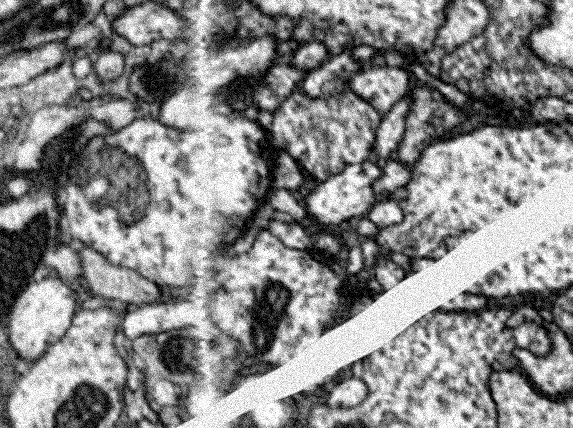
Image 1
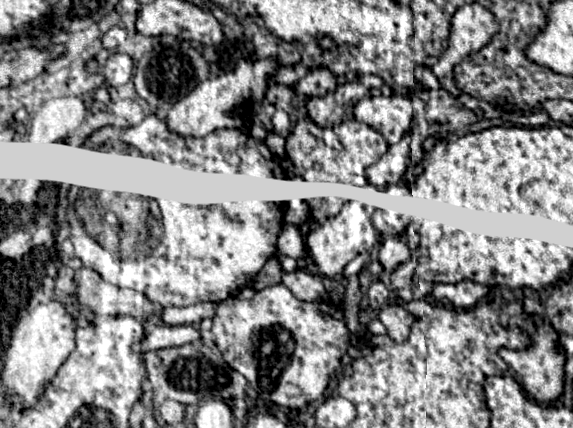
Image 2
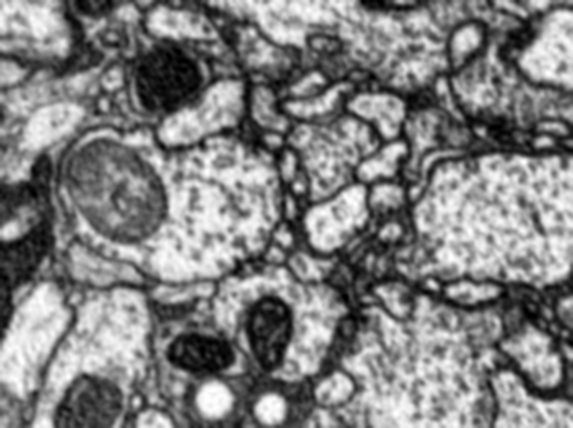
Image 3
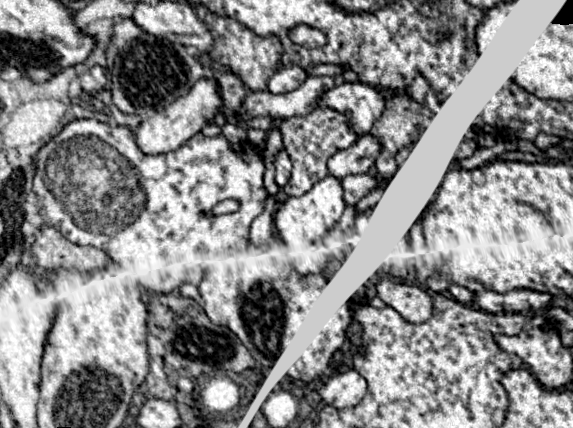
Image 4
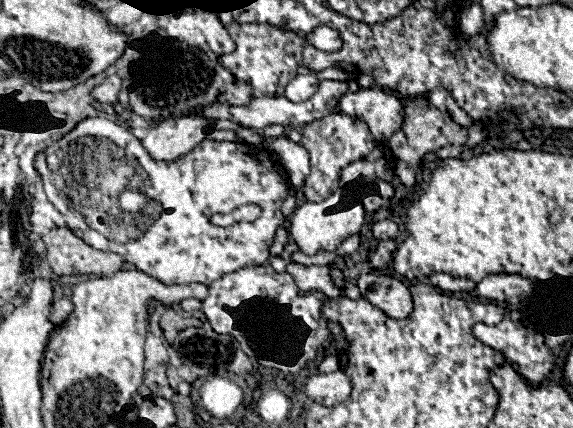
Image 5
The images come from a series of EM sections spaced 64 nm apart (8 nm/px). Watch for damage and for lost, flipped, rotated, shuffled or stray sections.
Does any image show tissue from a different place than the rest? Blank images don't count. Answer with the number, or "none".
none

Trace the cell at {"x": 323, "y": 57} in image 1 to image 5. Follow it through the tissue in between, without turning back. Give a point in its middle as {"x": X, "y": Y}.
{"x": 303, "y": 87}

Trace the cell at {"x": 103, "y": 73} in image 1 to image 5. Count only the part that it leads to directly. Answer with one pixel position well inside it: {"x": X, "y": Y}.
{"x": 109, "y": 92}

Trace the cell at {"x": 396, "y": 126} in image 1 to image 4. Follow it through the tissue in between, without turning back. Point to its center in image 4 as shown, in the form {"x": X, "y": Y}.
{"x": 360, "y": 158}

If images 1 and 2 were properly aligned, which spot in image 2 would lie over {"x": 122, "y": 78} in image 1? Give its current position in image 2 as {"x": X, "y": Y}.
{"x": 133, "y": 74}

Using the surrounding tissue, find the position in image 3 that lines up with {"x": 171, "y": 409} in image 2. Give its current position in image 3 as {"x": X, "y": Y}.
{"x": 172, "y": 388}

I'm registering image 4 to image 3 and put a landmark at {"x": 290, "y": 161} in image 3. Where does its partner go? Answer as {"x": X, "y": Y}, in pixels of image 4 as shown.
{"x": 273, "y": 156}

